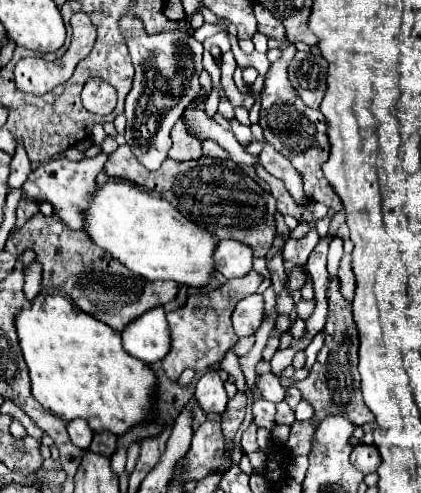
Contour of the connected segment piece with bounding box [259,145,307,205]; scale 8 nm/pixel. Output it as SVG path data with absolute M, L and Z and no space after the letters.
M265 145L265 149L261 151L259 155L259 161L261 165L277 179L281 179L287 187L287 191L291 193L291 197L305 205L307 199L305 199L305 193L303 193L303 181L301 181L301 175L295 171L295 167L291 165L291 161L287 157L283 157L279 151L275 151L271 145Z

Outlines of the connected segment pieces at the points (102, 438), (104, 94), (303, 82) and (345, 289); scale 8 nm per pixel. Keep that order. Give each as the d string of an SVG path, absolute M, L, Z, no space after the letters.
M97 433L89 447L89 451L105 455L105 457L111 457L115 449L117 449L117 437L113 433Z
M91 79L83 87L83 105L91 113L105 116L110 114L117 105L117 91L109 85L103 83L101 79Z
M317 47L289 63L289 81L307 107L319 109L327 89L327 61Z
M343 255L337 275L339 275L339 281L341 281L341 293L345 295L347 301L351 301L353 295L355 295L355 275L353 275L353 269L351 269L351 257L349 255Z

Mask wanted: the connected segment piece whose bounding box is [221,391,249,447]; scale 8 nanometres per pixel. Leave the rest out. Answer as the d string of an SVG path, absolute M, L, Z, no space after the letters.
M237 391L237 395L233 399L229 399L227 403L227 409L221 417L221 429L223 429L223 435L225 435L225 441L231 443L233 447L233 437L239 429L239 425L243 423L245 419L245 411L247 411L247 393L245 391Z

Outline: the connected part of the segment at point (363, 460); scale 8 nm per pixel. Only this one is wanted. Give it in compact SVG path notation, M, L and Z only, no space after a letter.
M361 443L361 445L355 445L355 449L351 453L351 461L363 475L369 475L369 473L377 471L377 467L381 465L381 455L375 445Z

